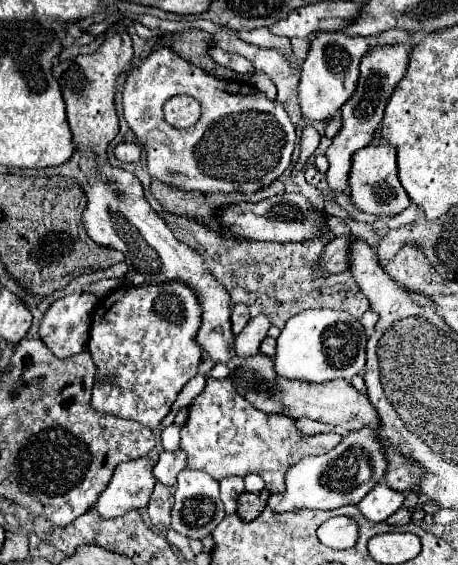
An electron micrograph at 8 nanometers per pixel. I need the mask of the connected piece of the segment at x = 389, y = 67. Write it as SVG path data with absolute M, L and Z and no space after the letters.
M414 43L376 47L368 55L364 55L360 63L360 83L356 87L356 95L352 95L352 99L342 107L342 129L332 139L332 145L326 149L326 157L330 163L326 171L326 181L332 191L348 193L348 173L350 173L352 155L358 149L370 145L370 141L374 139L374 131L382 121L386 101L390 99L396 83L404 77L404 71L408 67L408 53L412 51L412 45Z

